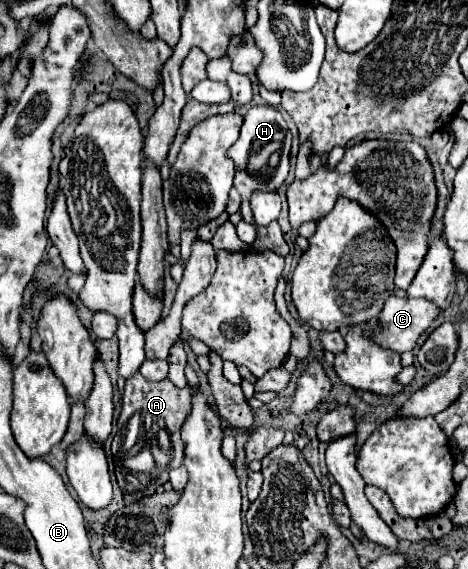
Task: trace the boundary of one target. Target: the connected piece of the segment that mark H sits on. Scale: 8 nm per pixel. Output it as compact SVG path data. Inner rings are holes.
M252 106L244 116L240 138L228 150L228 158L232 158L232 162L236 164L234 188L238 190L242 200L250 200L252 192L278 190L284 184L290 170L290 160L288 160L290 158L290 132L280 110L272 106ZM274 152L280 154L278 156L280 162L274 170L268 170L268 160Z

